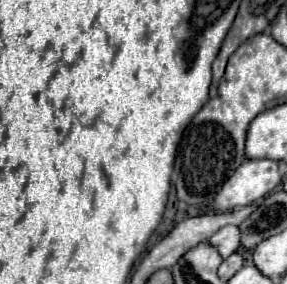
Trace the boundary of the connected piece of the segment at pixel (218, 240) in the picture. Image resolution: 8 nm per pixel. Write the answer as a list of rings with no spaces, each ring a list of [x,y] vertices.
[[[225,225],[225,227],[221,227],[221,231],[217,231],[209,239],[209,243],[213,243],[213,247],[217,247],[223,257],[229,257],[241,245],[241,231],[235,225]]]

